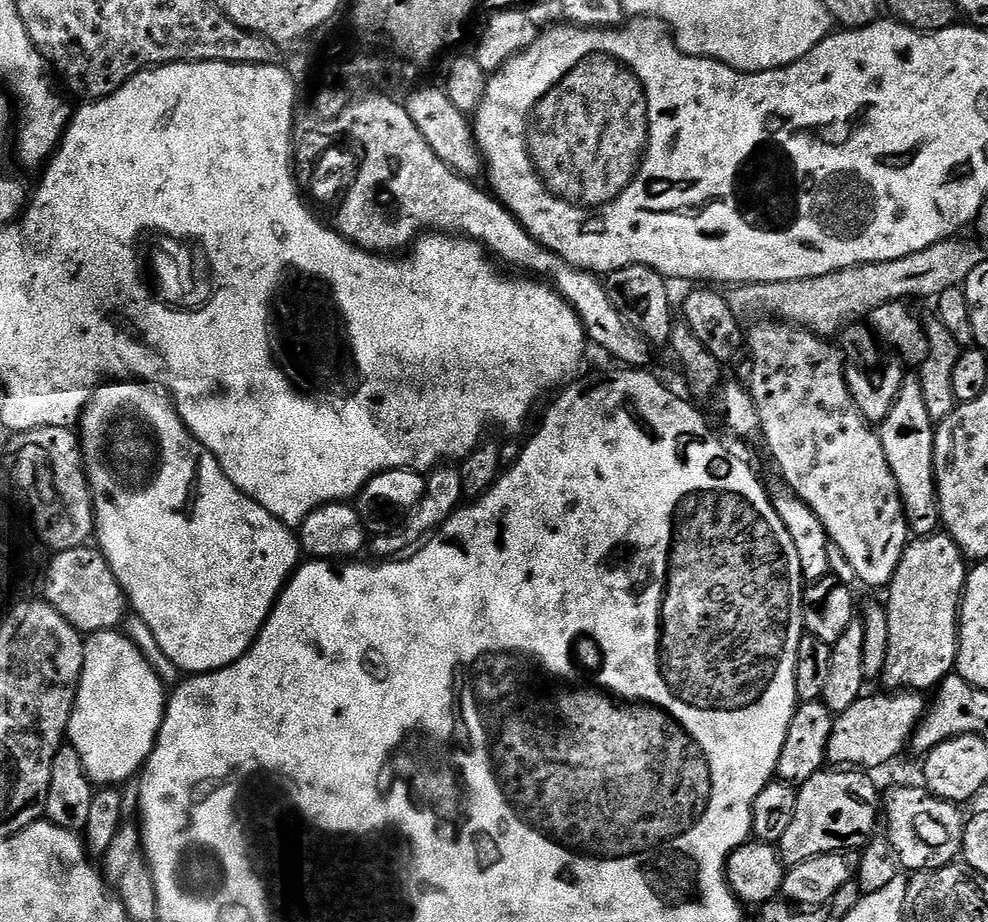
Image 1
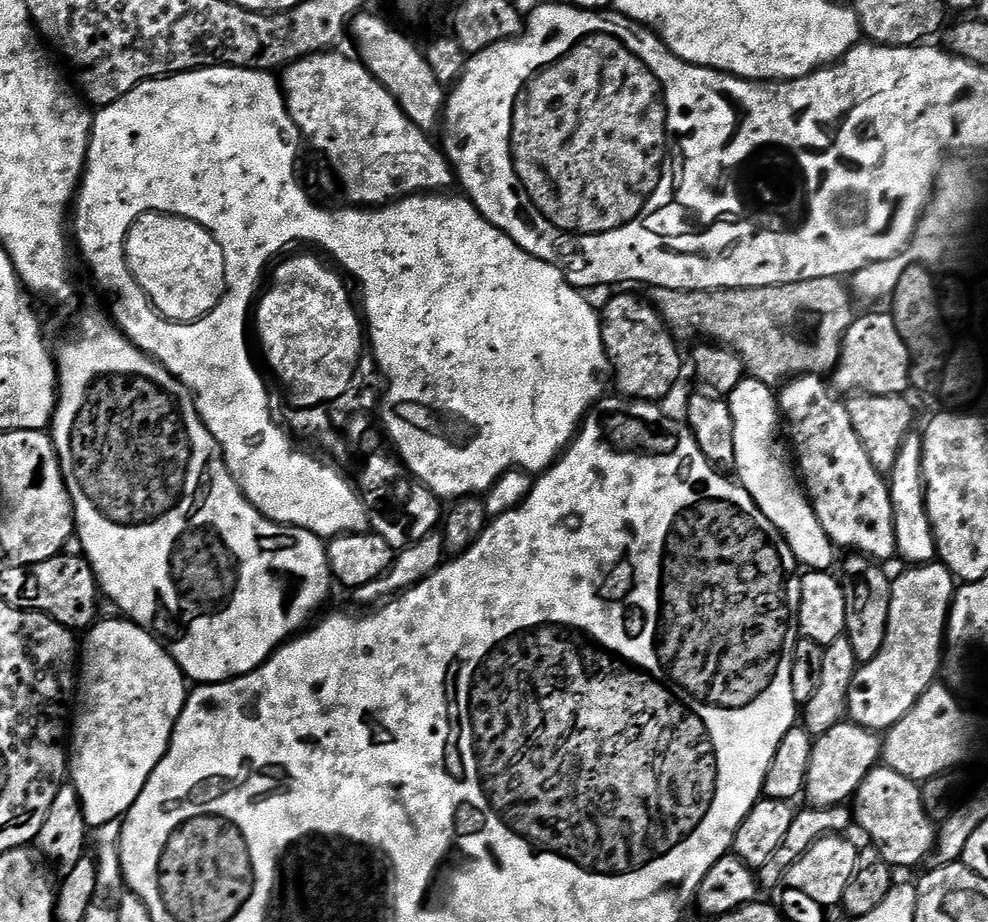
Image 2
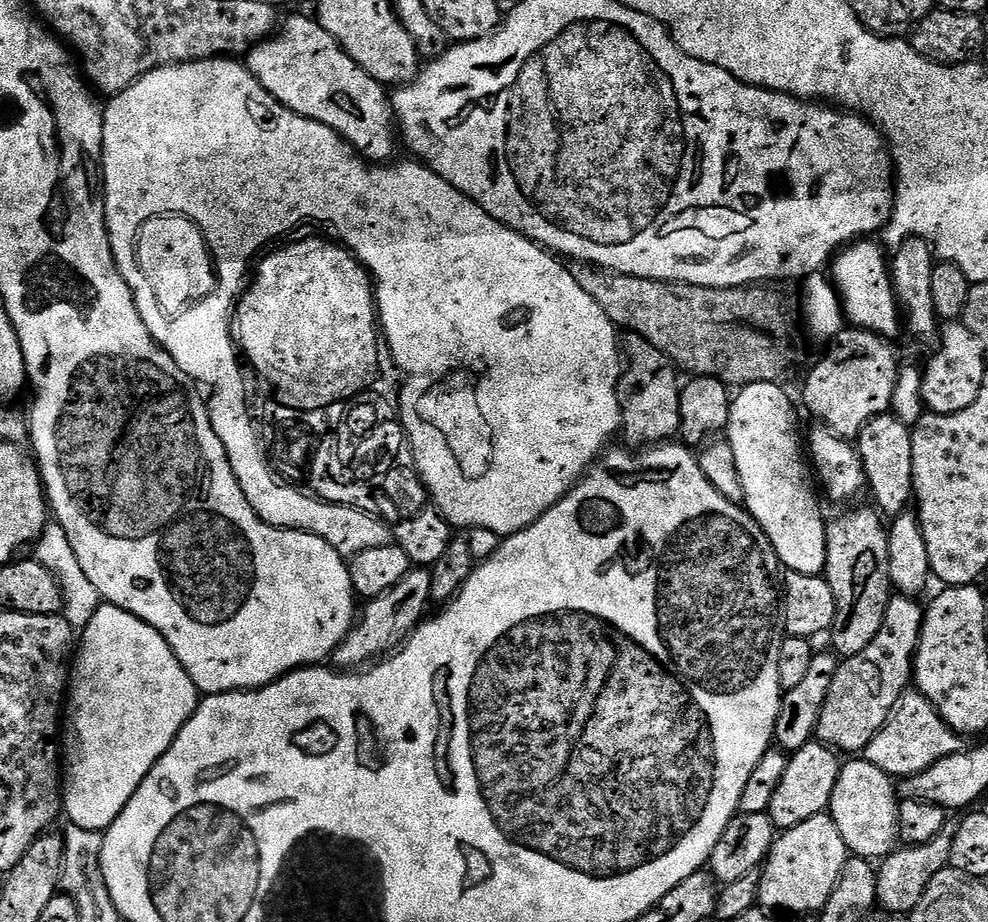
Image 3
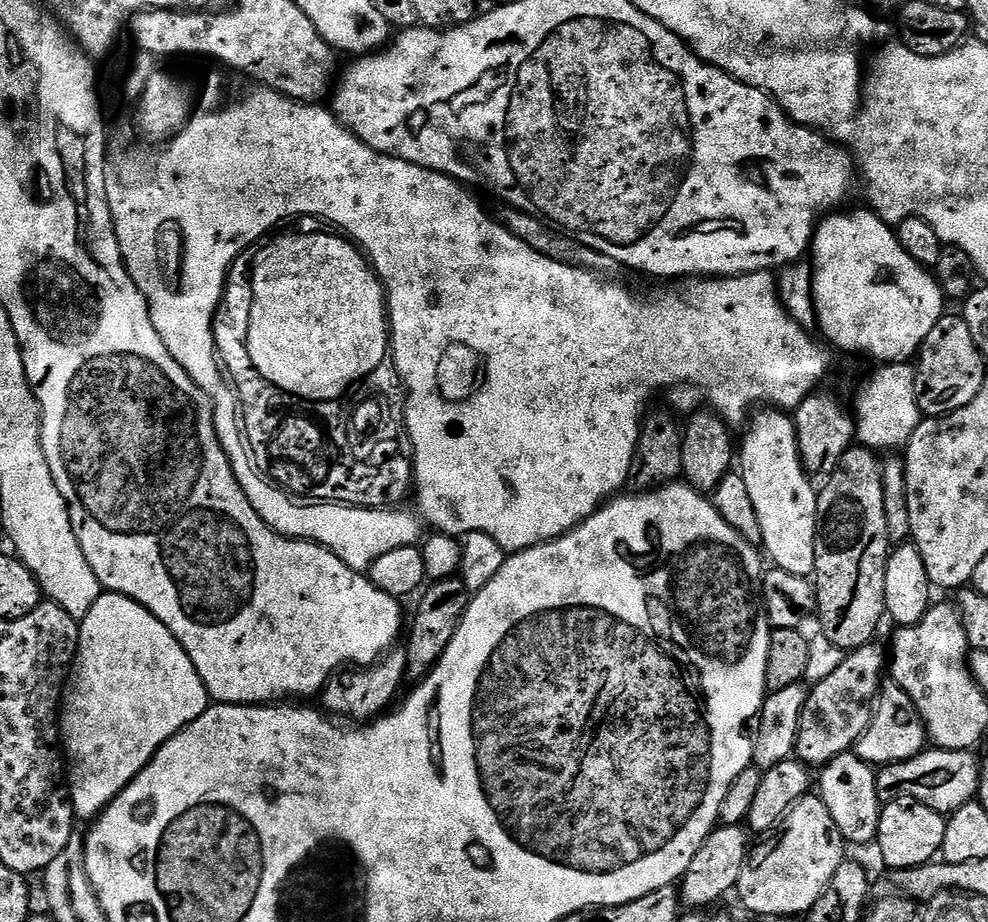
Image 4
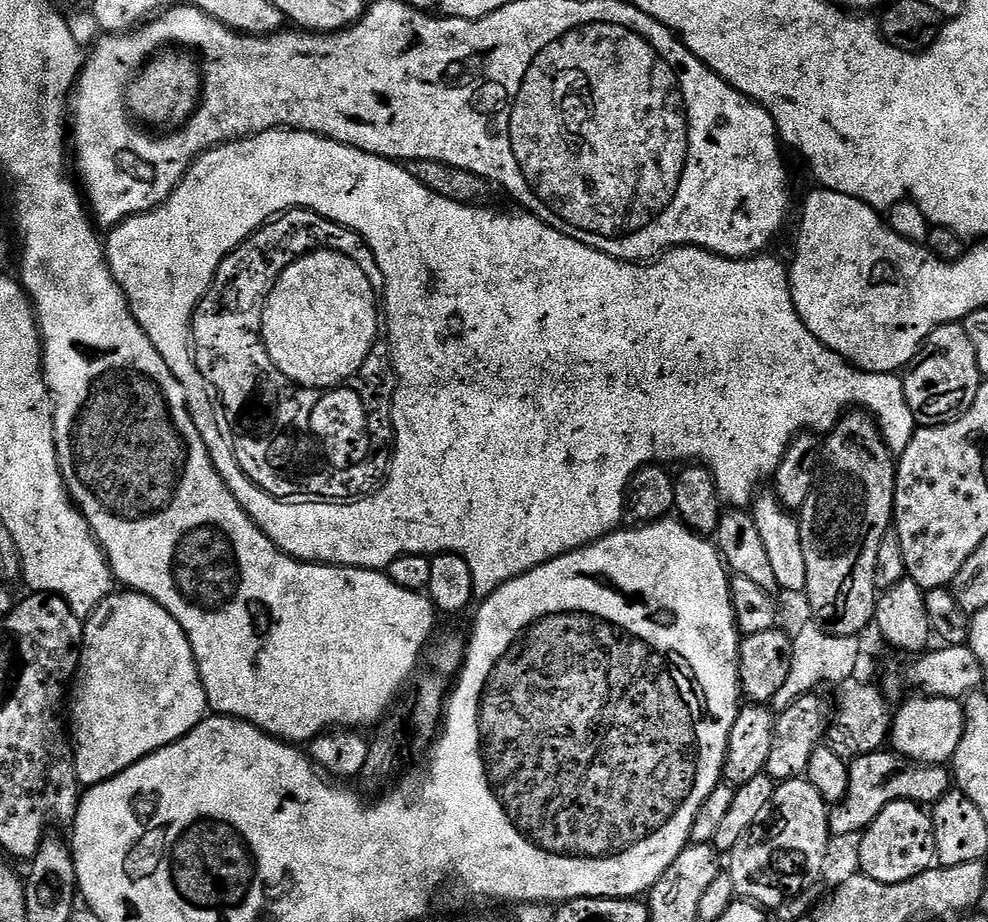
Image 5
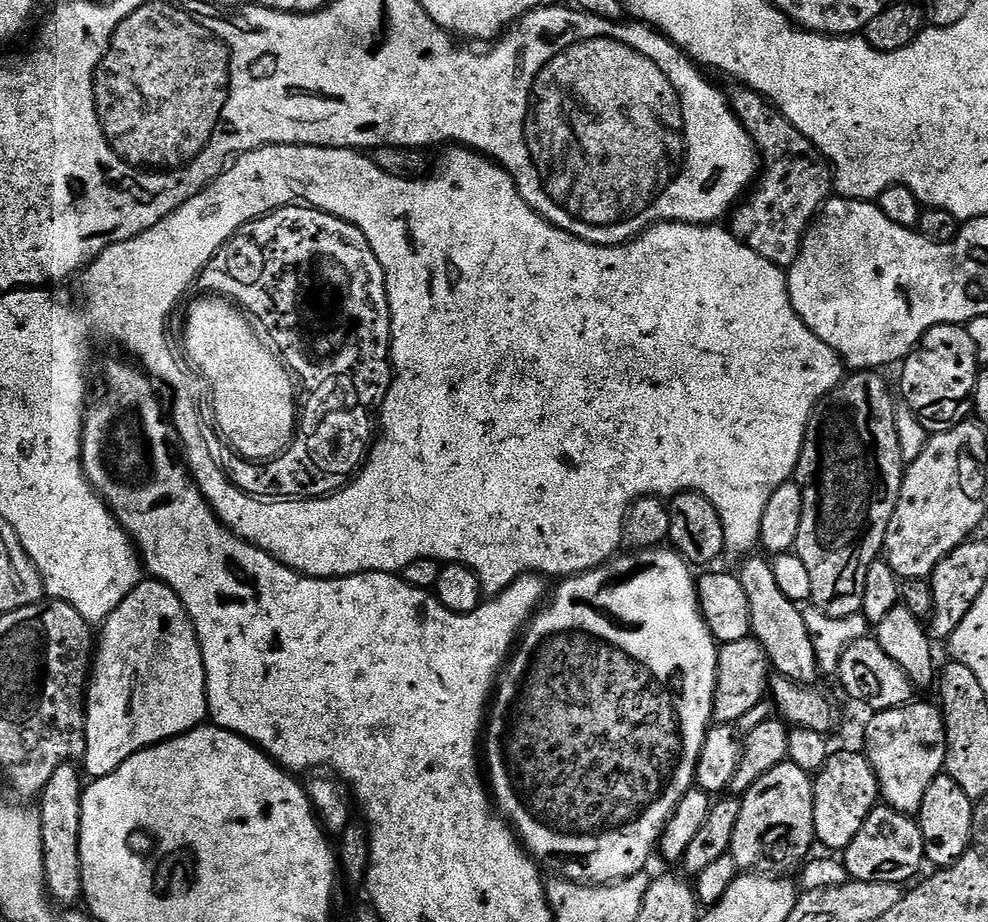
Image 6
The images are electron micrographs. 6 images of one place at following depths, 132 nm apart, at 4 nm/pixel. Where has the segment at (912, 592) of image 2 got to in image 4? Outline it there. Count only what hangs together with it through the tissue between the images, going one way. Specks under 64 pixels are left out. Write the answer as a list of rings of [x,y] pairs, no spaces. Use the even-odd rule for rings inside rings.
[[[873,642],[862,646],[861,648],[855,649],[851,654],[845,655],[848,656],[836,669],[833,670],[829,676],[824,676],[816,685],[811,685],[808,697],[806,698],[806,706],[802,706],[802,722],[798,722],[798,736],[796,738],[796,750],[794,753],[795,759],[799,760],[801,764],[808,765],[809,769],[819,770],[824,767],[825,764],[829,764],[834,758],[838,758],[838,754],[843,752],[851,752],[856,747],[856,743],[862,738],[862,734],[866,730],[866,726],[872,721],[872,710],[876,706],[876,697],[879,693],[880,686],[882,683],[882,677],[886,672],[886,652],[879,648],[879,643]]]

